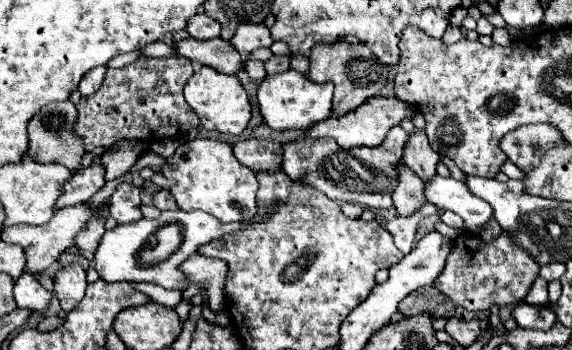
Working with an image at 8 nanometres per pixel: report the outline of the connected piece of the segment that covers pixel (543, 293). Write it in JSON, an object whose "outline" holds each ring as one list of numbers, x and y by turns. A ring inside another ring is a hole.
{"outline":[[537,276,537,280,533,282,525,302,529,304,535,304,535,306,545,306,545,304,551,304,549,298,547,298,547,280,543,280,541,276]]}

